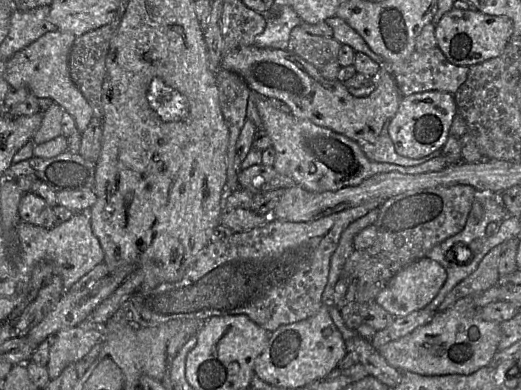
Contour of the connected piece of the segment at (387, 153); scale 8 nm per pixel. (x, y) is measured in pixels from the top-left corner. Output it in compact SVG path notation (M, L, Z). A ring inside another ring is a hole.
M384 125L375 142L371 143L367 141L357 141L361 150L369 160L379 163L390 163L404 167L416 166L431 160L428 155L418 159L412 159L397 154L394 149L393 142L388 134L387 126L388 125Z

